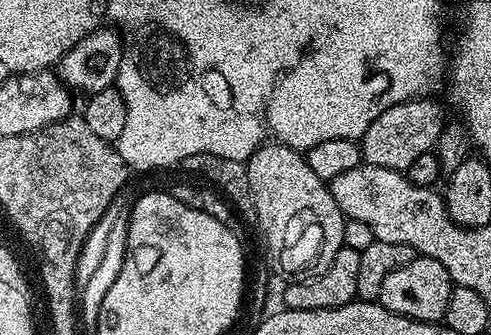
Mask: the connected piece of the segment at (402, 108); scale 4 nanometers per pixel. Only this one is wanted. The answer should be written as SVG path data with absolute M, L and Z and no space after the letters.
M413 99L403 101L394 107L386 107L370 127L366 127L363 137L360 138L360 155L365 165L377 165L387 169L406 171L418 155L433 152L436 140L444 132L446 116L444 109L436 101Z

